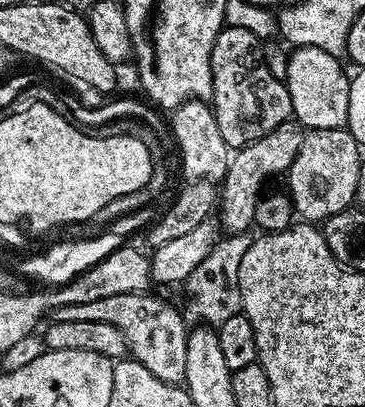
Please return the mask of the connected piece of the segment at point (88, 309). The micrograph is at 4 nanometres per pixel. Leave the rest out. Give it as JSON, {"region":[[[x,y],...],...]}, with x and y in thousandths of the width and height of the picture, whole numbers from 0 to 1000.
{"region":[[[375,717],[288,727],[247,747],[192,747],[148,764],[151,789],[268,786],[277,796],[312,796],[351,848],[351,870],[389,892],[433,934],[474,943],[501,941],[510,924],[510,855],[518,803],[504,801],[507,774],[493,774],[449,732],[419,717]]]}

